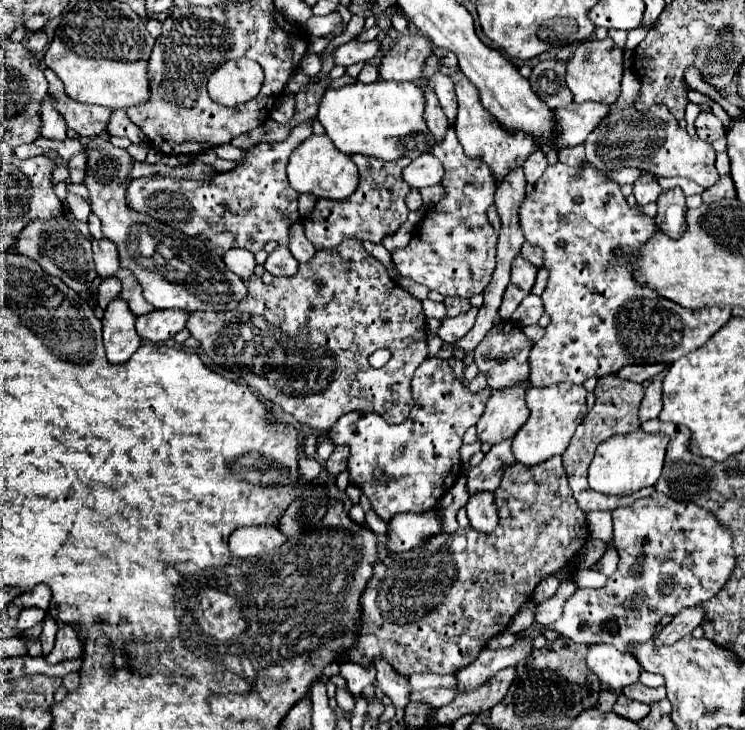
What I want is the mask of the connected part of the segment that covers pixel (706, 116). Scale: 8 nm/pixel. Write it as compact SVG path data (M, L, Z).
M700 112L700 116L694 122L694 128L698 136L706 142L714 142L724 136L724 124L712 112Z

